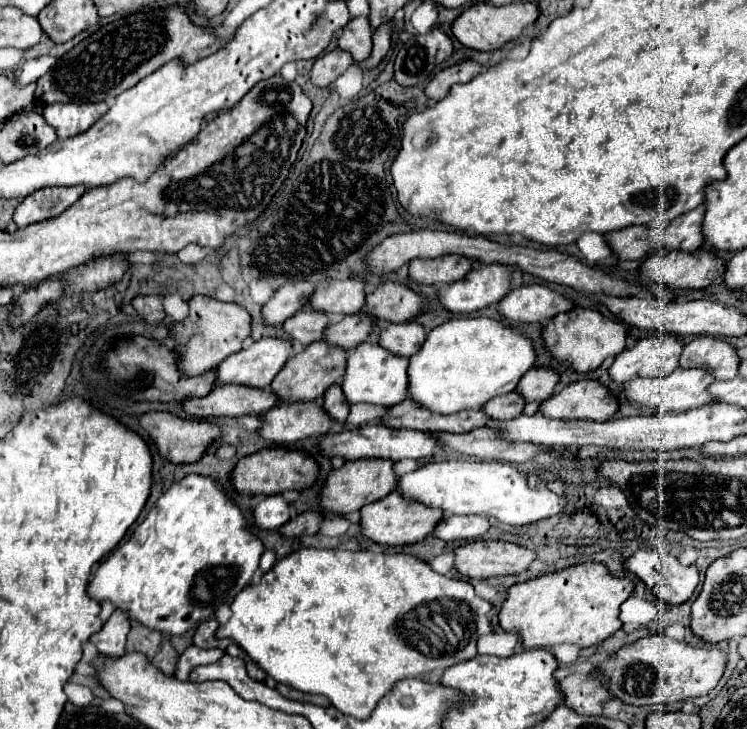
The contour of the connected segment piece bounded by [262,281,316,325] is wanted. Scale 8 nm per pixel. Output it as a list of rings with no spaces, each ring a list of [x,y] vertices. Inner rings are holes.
[[[286,283],[280,287],[268,303],[262,307],[262,319],[264,325],[282,325],[288,317],[292,317],[296,311],[306,307],[310,293],[314,291],[314,283]]]

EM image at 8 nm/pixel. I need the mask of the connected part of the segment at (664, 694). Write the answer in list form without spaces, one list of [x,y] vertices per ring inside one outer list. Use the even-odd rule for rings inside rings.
[[[648,635],[632,645],[624,645],[598,667],[608,675],[610,693],[632,705],[676,703],[708,695],[724,675],[728,653],[720,647],[696,647],[666,635]]]

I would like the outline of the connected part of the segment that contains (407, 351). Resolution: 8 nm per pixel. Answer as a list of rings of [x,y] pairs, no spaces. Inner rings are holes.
[[[408,321],[408,323],[398,323],[398,325],[388,325],[386,331],[382,331],[380,335],[380,345],[390,351],[392,355],[398,355],[398,357],[410,357],[414,355],[422,343],[426,339],[426,333],[424,333],[424,327],[414,323],[414,321]]]

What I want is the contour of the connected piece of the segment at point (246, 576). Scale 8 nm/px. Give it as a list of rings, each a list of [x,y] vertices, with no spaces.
[[[188,475],[174,483],[152,505],[134,535],[108,555],[108,559],[94,573],[94,579],[88,585],[88,595],[98,603],[110,601],[114,609],[140,621],[148,629],[180,637],[188,629],[198,627],[198,623],[214,619],[220,603],[232,603],[234,597],[250,585],[250,577],[258,569],[262,553],[262,541],[248,531],[242,511],[228,499],[228,495],[212,479]]]

